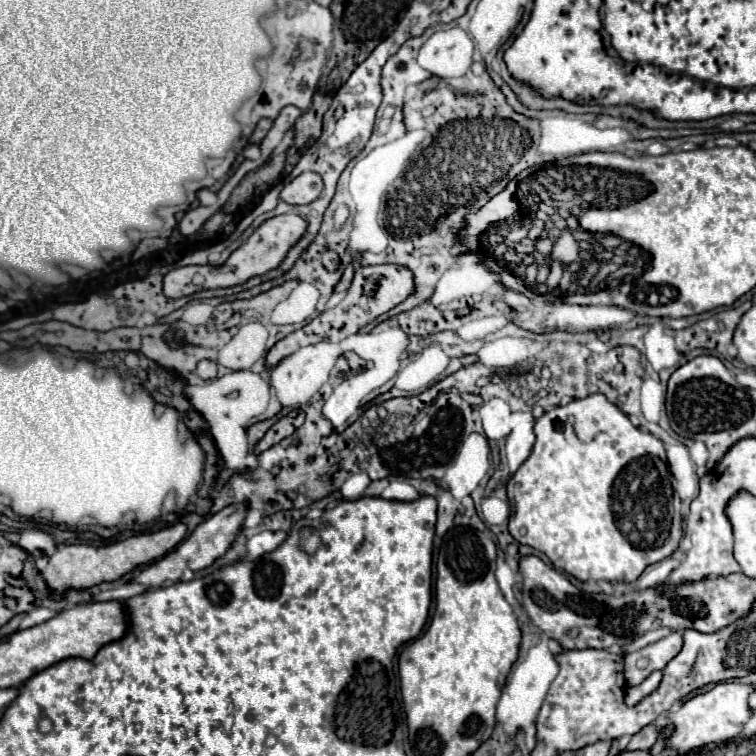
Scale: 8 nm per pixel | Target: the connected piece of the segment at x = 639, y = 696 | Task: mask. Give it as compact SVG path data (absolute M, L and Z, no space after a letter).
M654 671L654 673L648 675L640 685L630 687L630 689L626 691L626 703L628 703L628 705L638 705L644 697L648 697L648 695L660 685L660 679L662 679L662 671Z

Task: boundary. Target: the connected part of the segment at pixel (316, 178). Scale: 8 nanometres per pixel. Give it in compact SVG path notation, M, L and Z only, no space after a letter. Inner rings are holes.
M302 173L296 179L292 179L282 191L280 191L280 199L290 203L290 205L306 205L312 203L314 199L320 197L324 185L322 185L322 177L318 173Z

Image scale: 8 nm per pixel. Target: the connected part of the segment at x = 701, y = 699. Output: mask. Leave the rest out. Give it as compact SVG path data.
M724 681L716 683L710 691L700 693L688 701L684 701L676 711L668 713L670 725L662 729L662 737L666 747L676 749L678 753L688 753L692 749L704 747L708 743L724 743L738 735L740 727L750 719L752 711L748 709L748 695L752 693L750 685Z

